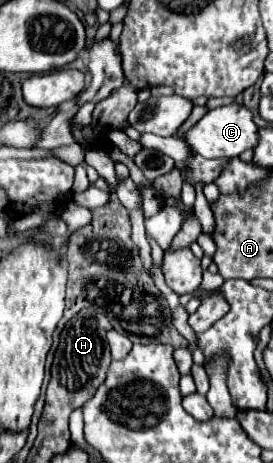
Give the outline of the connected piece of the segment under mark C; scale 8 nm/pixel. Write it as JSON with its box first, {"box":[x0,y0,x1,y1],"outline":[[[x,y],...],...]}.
{"box":[185,103,257,157],"outline":[[[233,103],[227,107],[211,109],[197,125],[193,125],[185,135],[185,143],[203,157],[237,157],[245,149],[257,145],[257,125],[253,123],[253,115],[245,105]]]}

